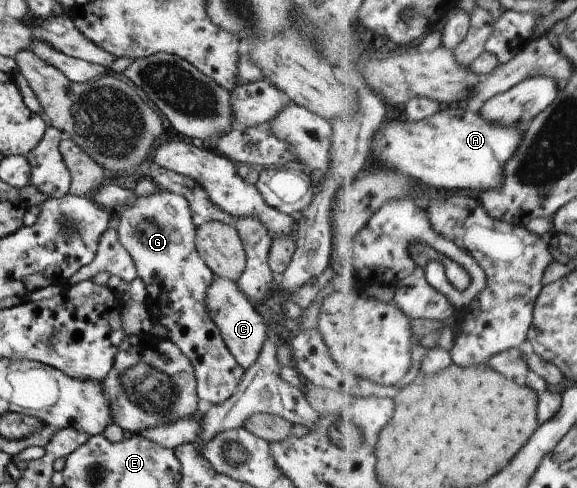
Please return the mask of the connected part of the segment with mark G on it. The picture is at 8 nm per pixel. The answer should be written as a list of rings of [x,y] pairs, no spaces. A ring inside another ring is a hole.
[[[158,189],[149,196],[139,196],[133,201],[135,201],[133,205],[115,210],[114,226],[119,243],[131,255],[138,277],[146,287],[148,298],[144,305],[147,307],[151,318],[167,329],[167,338],[173,341],[181,349],[181,352],[190,359],[196,375],[198,399],[212,404],[223,404],[234,395],[235,389],[244,378],[245,370],[237,365],[235,357],[225,346],[221,331],[213,323],[209,307],[207,307],[207,291],[211,289],[209,285],[213,283],[215,276],[197,252],[197,245],[195,245],[197,228],[193,225],[189,201],[177,193]]]

